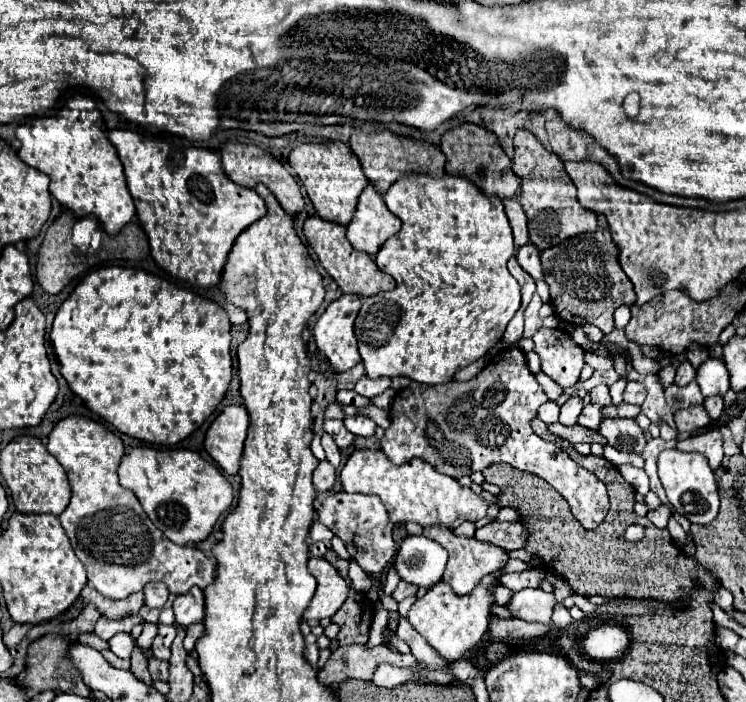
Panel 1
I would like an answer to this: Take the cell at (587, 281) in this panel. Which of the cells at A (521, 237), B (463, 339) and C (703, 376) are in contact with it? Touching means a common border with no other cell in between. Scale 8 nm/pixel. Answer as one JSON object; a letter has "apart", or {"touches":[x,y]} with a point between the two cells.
{"A":"apart","B":"apart","C":"apart"}

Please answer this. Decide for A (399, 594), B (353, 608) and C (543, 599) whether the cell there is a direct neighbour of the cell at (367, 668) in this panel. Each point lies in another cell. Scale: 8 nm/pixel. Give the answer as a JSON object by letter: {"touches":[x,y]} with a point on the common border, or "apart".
{"A":"apart","B":{"touches":[352,643]},"C":"apart"}

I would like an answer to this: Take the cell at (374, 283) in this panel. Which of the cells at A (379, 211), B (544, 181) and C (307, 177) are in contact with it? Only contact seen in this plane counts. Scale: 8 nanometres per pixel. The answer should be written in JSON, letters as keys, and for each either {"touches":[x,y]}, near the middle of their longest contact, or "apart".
{"A":{"touches":[354,247]},"B":"apart","C":{"touches":[330,221]}}

